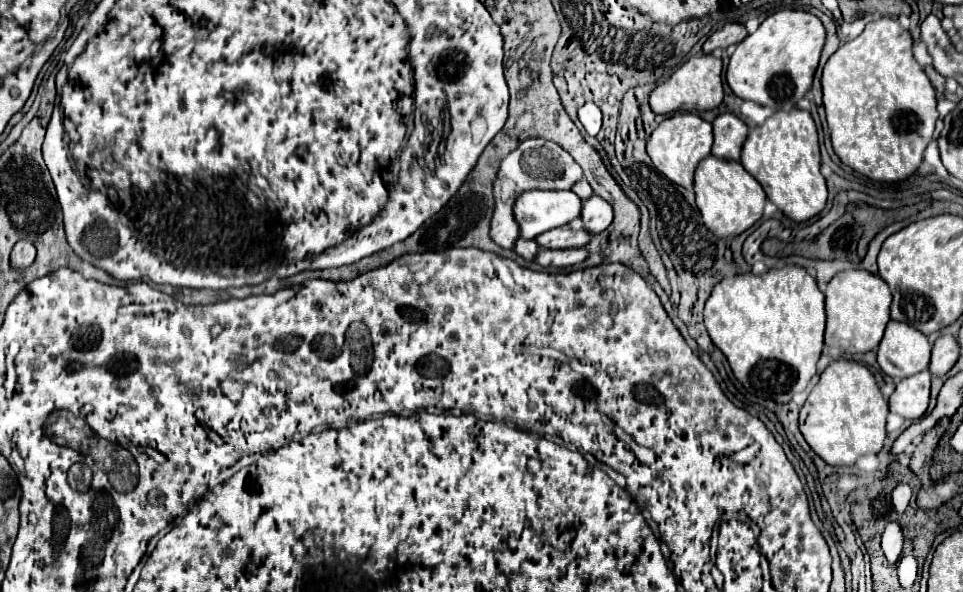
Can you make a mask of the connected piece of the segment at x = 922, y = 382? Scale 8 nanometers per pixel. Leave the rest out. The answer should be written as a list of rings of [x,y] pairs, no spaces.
[[[920,371],[902,379],[888,399],[890,411],[904,419],[920,419],[928,409],[930,399],[930,371]]]

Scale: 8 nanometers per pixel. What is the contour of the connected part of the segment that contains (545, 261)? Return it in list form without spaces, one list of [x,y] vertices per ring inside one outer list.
[[[572,247],[564,251],[548,251],[540,249],[540,253],[534,257],[534,261],[542,267],[572,267],[576,263],[582,263],[588,257],[588,251],[584,247]]]

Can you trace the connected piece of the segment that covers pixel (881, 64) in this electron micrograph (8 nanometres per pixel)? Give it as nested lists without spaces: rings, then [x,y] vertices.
[[[880,17],[868,23],[856,39],[846,41],[824,65],[822,93],[832,149],[844,165],[882,183],[904,181],[920,167],[922,153],[932,139],[938,121],[936,91],[912,55],[910,33],[902,29],[896,19]]]

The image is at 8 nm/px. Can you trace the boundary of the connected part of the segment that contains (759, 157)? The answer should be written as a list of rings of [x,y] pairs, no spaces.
[[[792,109],[792,111],[776,111],[772,117],[764,121],[764,125],[754,127],[742,147],[742,167],[762,185],[768,199],[792,221],[802,223],[816,217],[826,205],[826,181],[820,173],[820,149],[818,149],[818,133],[814,119],[808,111]]]

